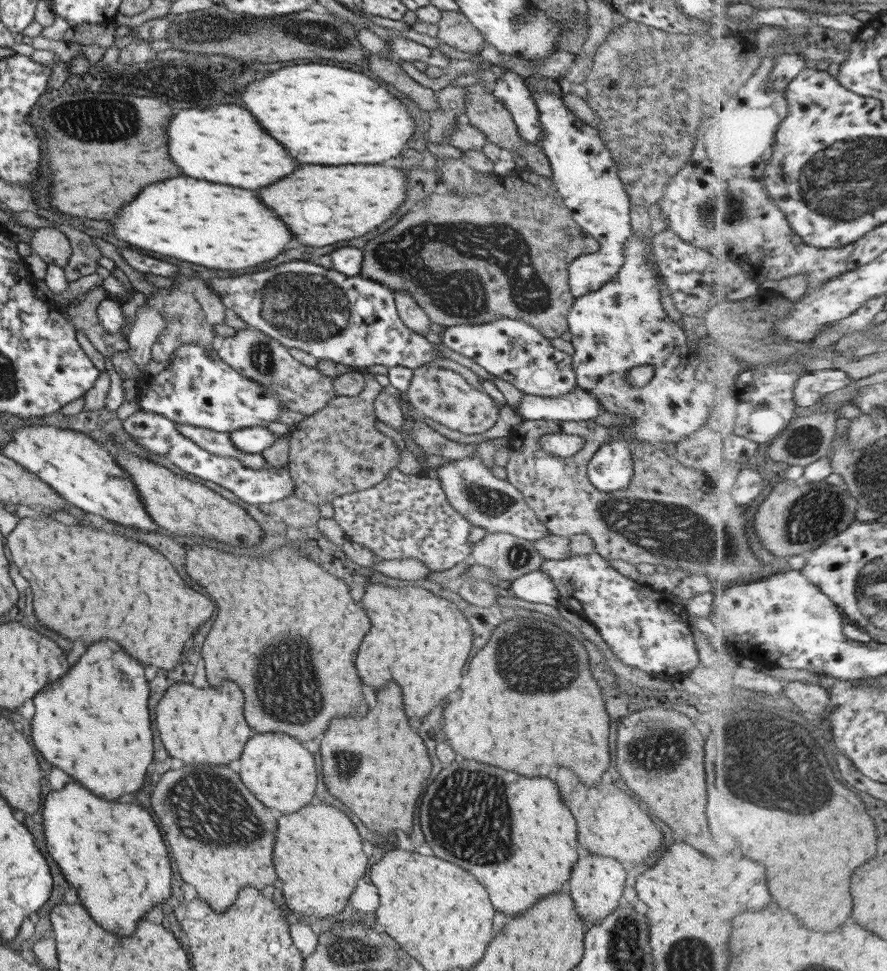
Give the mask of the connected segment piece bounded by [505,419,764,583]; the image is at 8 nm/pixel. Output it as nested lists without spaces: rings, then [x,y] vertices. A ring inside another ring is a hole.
[[[523,420],[516,430],[512,431],[509,436],[509,461],[505,466],[507,470],[507,481],[511,482],[519,491],[520,494],[523,494],[524,500],[528,503],[528,506],[536,513],[536,516],[544,523],[544,527],[548,528],[551,535],[562,536],[564,538],[570,539],[575,535],[586,535],[592,542],[594,542],[594,549],[596,553],[600,554],[600,557],[603,557],[606,560],[622,560],[624,562],[630,563],[631,565],[639,564],[664,564],[668,568],[684,568],[686,572],[696,573],[696,570],[690,570],[690,568],[696,568],[698,566],[708,565],[710,567],[716,568],[718,578],[723,581],[730,581],[731,583],[742,583],[742,582],[758,582],[762,580],[759,576],[760,570],[764,568],[764,564],[760,560],[756,559],[752,548],[749,548],[745,544],[738,541],[731,541],[728,537],[726,525],[723,520],[725,520],[724,515],[724,486],[713,479],[711,479],[710,471],[705,466],[705,464],[699,464],[695,467],[690,467],[686,465],[681,465],[677,460],[677,457],[674,453],[666,453],[664,449],[656,448],[656,446],[648,445],[647,442],[636,442],[635,450],[632,452],[633,461],[635,462],[634,472],[632,478],[630,478],[630,483],[625,489],[602,492],[598,490],[588,478],[587,466],[589,461],[592,458],[592,455],[600,448],[603,444],[606,444],[608,441],[611,441],[613,434],[617,433],[617,430],[614,427],[605,427],[598,425],[594,421],[590,422],[574,422],[574,421],[553,421],[553,420]],[[588,430],[592,432],[592,436],[596,440],[588,440]],[[552,433],[564,433],[564,434],[576,434],[584,438],[584,446],[572,456],[566,458],[560,458],[559,456],[552,456],[548,454],[539,443],[539,438],[545,434]]]

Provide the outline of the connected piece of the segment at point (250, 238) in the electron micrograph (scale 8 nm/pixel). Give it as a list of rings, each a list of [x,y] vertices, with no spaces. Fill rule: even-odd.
[[[188,176],[144,188],[112,224],[114,230],[108,234],[136,248],[214,270],[254,268],[276,258],[294,240],[288,226],[264,206],[256,192]]]

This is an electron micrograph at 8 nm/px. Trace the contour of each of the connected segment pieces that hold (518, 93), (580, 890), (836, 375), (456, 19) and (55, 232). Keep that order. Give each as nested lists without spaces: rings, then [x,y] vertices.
[[[512,70],[497,78],[493,96],[503,102],[510,112],[519,135],[526,141],[538,144],[543,138],[542,126],[538,120],[536,101],[530,96],[531,92],[524,84],[524,79]]]
[[[580,848],[580,860],[576,862],[570,878],[570,896],[574,898],[576,910],[580,914],[580,920],[586,926],[600,924],[606,916],[610,916],[621,905],[622,890],[626,880],[626,871],[621,862],[607,856],[592,856]]]
[[[823,369],[804,373],[795,386],[795,401],[800,412],[814,409],[826,396],[850,386],[854,379],[841,369]]]
[[[441,11],[437,38],[456,50],[478,55],[483,50],[483,34],[460,11]]]
[[[51,226],[34,230],[29,245],[46,264],[56,263],[62,268],[73,253],[69,238],[59,228]]]

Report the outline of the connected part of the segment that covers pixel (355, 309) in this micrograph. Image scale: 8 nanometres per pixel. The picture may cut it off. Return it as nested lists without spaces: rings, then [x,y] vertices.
[[[294,260],[254,274],[210,280],[207,277],[206,280],[209,289],[221,296],[228,310],[234,310],[248,326],[280,341],[286,348],[300,348],[318,359],[332,359],[354,368],[378,364],[387,367],[405,366],[414,370],[441,357],[435,344],[403,324],[395,307],[394,290],[360,275],[346,276],[340,271],[326,269],[321,265]]]

